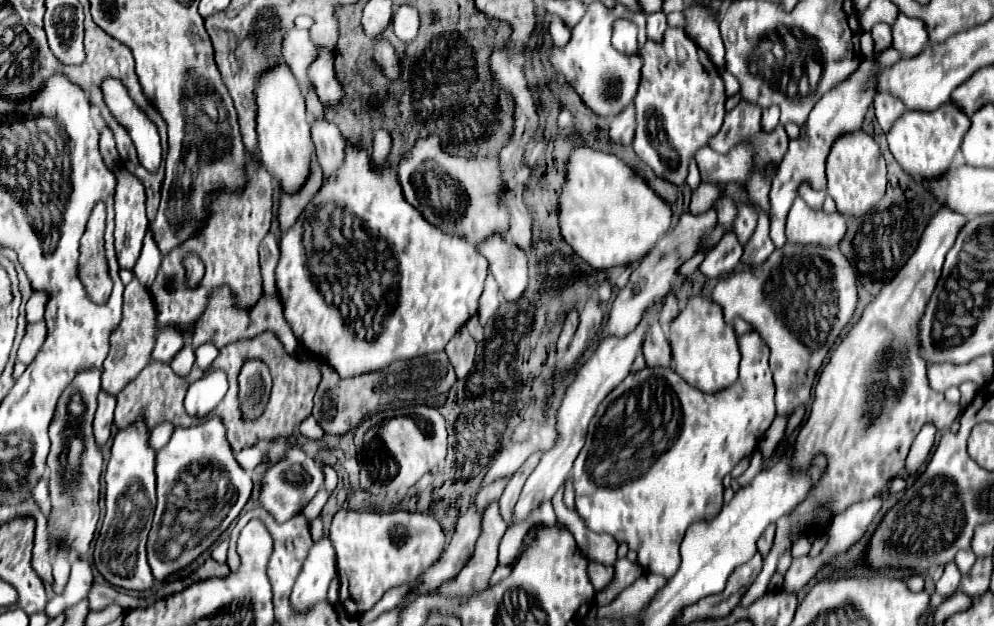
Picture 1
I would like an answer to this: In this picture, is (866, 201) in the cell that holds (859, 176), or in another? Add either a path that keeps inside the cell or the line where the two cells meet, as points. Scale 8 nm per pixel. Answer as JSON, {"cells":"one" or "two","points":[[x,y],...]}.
{"cells":"one","points":[[869,192]]}

